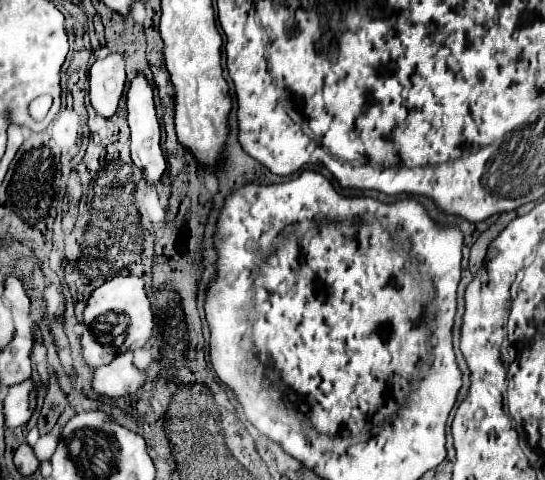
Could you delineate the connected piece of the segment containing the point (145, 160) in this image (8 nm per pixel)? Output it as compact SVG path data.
M134 75L126 93L126 121L130 127L130 149L132 149L132 161L134 165L144 173L146 179L150 179L154 185L160 183L162 173L166 171L166 161L160 149L160 125L154 111L154 89L146 81L146 75Z

